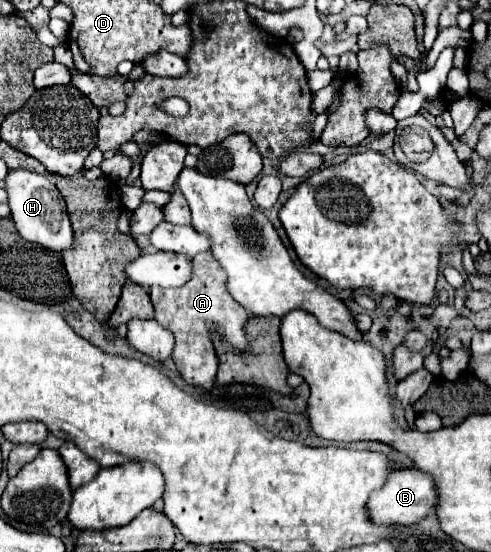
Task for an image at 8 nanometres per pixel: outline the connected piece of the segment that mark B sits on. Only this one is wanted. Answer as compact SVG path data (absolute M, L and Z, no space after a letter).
M394 470L390 472L386 484L370 494L370 500L366 504L368 516L378 526L410 526L418 520L424 520L428 512L436 508L436 486L434 478L422 470Z

